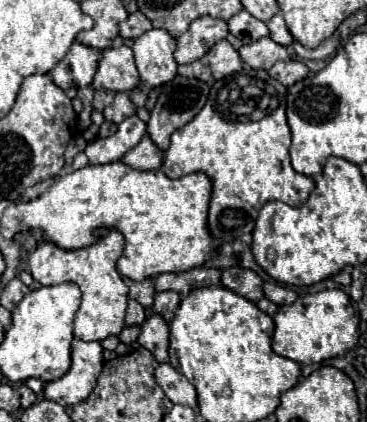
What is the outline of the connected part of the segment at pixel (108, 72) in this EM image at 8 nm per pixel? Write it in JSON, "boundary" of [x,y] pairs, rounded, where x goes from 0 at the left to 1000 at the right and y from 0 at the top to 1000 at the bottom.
{"boundary":[[[346,109],[292,114],[253,185],[253,204],[264,213],[308,213],[308,218],[357,218],[362,209],[373,209],[379,171],[368,156],[362,118]]]}

